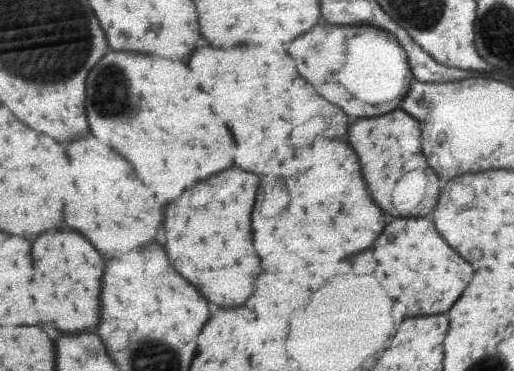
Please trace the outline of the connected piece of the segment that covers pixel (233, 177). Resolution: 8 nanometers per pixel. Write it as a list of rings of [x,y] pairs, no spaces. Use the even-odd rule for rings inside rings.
[[[229,168],[219,172],[215,178],[217,200],[205,208],[191,208],[191,194],[181,196],[169,204],[165,216],[165,236],[167,252],[175,268],[189,278],[205,296],[221,306],[241,306],[249,300],[255,280],[261,274],[261,258],[253,248],[251,214],[255,206],[255,196],[261,184],[261,176],[245,172],[241,168]],[[225,280],[225,282],[213,282]]]

